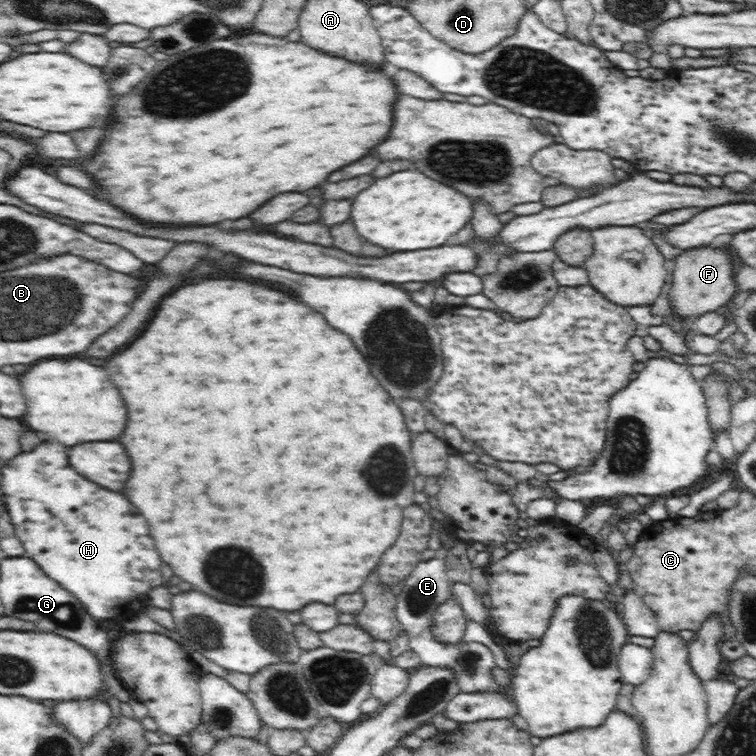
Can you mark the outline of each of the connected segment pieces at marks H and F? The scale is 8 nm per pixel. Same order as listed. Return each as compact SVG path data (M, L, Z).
M56 440L42 442L31 452L21 451L3 464L1 491L16 536L26 552L24 556L36 564L62 588L82 603L85 614L97 618L112 618L122 614L124 606L140 608L140 594L165 583L160 572L160 554L154 546L146 520L128 502L124 494L110 492L82 478L68 466L68 454Z
M696 246L676 256L672 272L669 300L672 311L683 320L695 321L706 312L714 312L732 301L737 282L734 277L732 256L722 247Z

